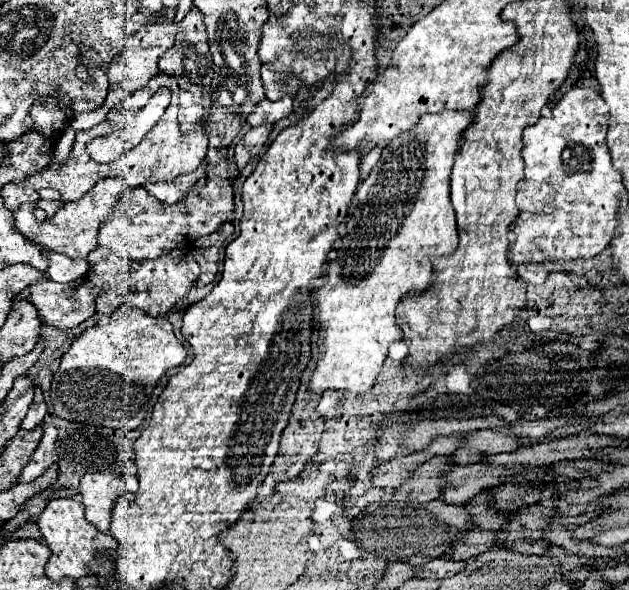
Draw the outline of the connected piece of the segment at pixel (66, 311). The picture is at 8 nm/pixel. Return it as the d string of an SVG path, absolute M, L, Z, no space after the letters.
M45 278L45 280L33 284L31 288L23 288L23 292L19 292L17 298L35 304L35 308L39 310L39 316L47 324L53 324L57 328L73 328L73 326L79 326L83 320L87 320L95 312L95 298L99 294L101 294L101 290L95 286L89 286L89 280L85 280L85 278L79 278L69 284L57 284L49 278Z

